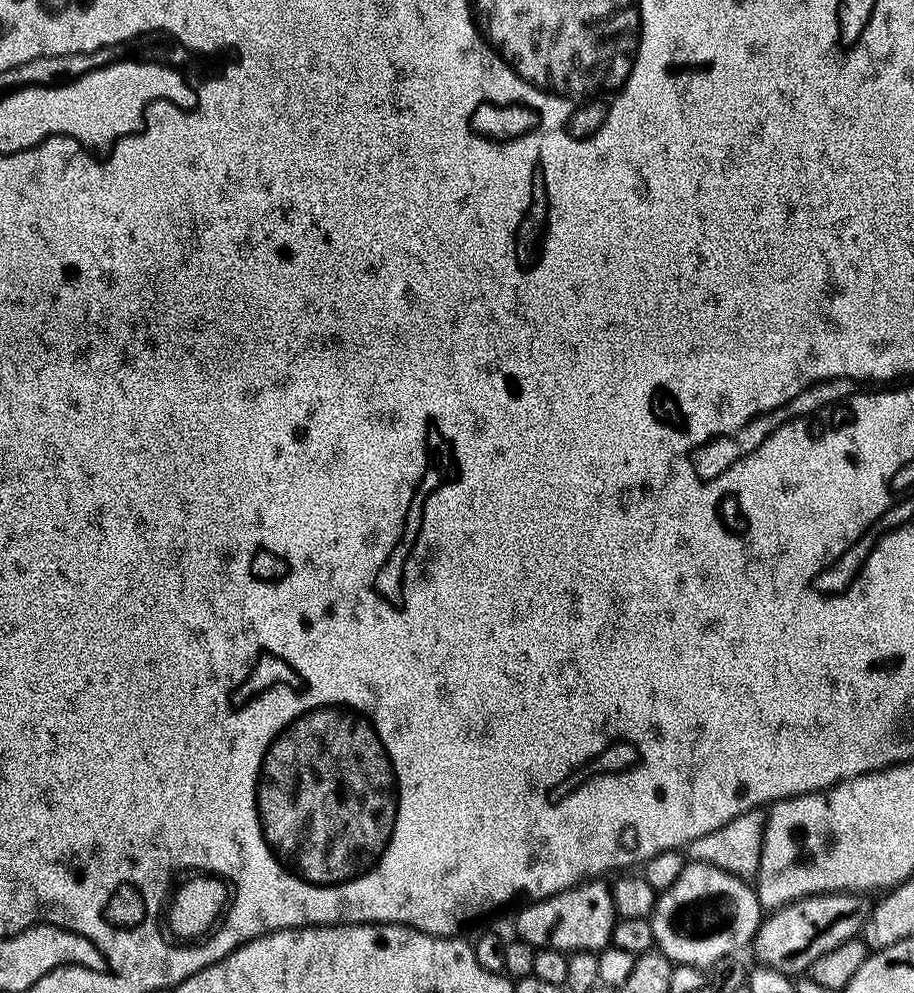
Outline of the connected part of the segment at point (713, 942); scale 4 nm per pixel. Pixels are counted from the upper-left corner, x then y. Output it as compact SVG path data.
M695 862L685 863L682 875L678 878L678 882L674 882L674 886L670 886L670 890L659 893L656 897L656 905L651 914L652 929L654 930L654 938L656 939L655 947L663 952L673 965L689 964L695 968L708 968L714 962L725 960L728 956L736 956L739 948L747 949L752 941L756 939L756 931L760 929L760 921L762 919L762 909L760 907L760 899L756 897L756 889L747 879L739 876L731 876L726 870L718 870L709 864L697 864Z

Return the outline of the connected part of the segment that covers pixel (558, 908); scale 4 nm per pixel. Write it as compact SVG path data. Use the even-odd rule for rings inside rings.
M593 878L583 884L577 884L574 888L567 888L544 900L529 902L519 909L516 916L515 935L531 944L533 948L553 948L565 954L574 952L596 952L599 949L609 947L612 939L612 927L617 922L616 899L612 896L612 889L600 878Z

